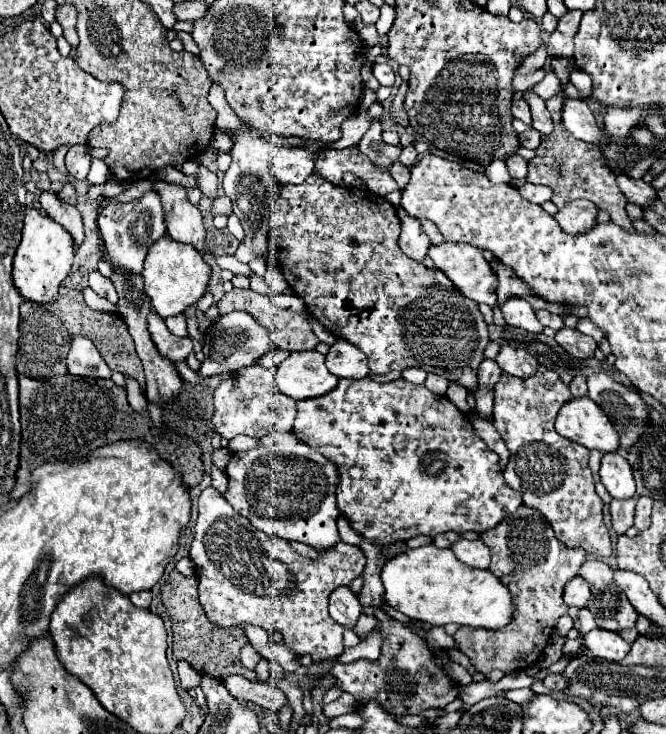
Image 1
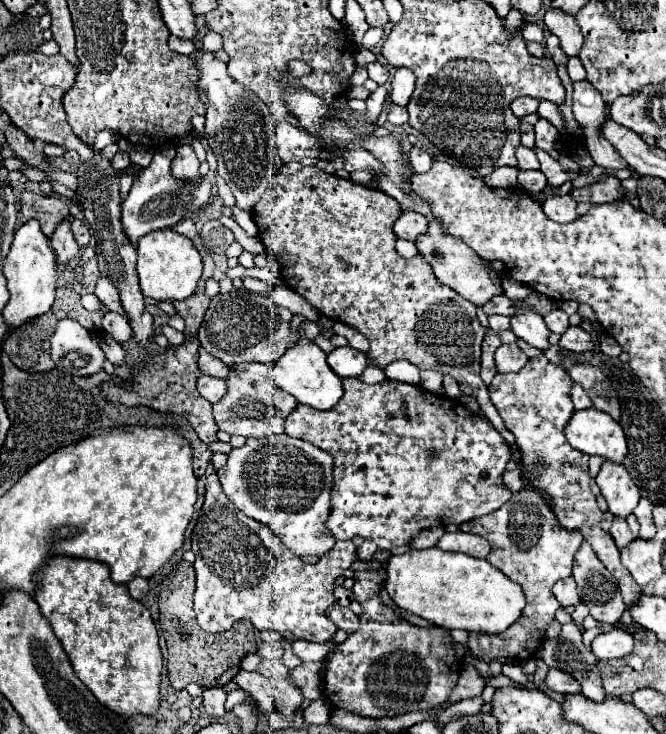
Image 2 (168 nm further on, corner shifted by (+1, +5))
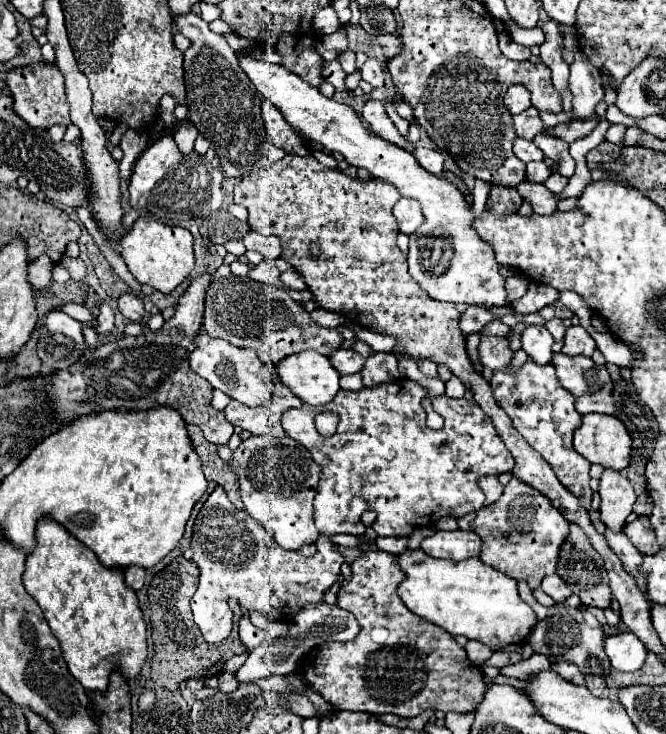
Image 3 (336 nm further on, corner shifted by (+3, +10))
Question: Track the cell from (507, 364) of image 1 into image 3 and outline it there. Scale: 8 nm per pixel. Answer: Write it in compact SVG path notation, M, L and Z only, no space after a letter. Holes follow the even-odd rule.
M482 337L480 361L490 369L504 369L512 361L514 353L506 337Z

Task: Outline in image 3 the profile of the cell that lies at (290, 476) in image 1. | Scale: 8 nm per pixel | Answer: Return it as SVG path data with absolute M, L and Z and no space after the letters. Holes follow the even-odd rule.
M252 435L250 439L240 443L240 447L232 453L228 465L238 477L244 509L248 511L248 515L262 521L274 533L280 547L296 551L302 545L316 543L318 529L314 527L312 501L316 497L322 467L318 467L306 447L302 447L288 435Z

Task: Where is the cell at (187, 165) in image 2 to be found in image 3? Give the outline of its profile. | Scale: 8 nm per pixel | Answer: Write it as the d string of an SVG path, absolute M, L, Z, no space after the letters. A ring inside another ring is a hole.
M182 121L182 123L178 125L178 129L174 131L174 141L176 141L180 153L184 153L184 155L194 151L194 141L196 141L196 137L198 137L198 129L196 129L192 123L186 123L186 121Z

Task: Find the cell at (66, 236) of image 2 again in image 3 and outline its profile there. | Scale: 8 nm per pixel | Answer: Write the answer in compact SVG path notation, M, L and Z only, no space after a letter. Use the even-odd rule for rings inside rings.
M40 255L34 263L30 263L28 269L28 281L36 287L48 287L52 283L52 269L54 269L54 261L48 255Z

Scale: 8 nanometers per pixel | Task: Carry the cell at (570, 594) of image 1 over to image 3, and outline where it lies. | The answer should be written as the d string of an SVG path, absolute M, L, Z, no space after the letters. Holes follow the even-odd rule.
M548 575L548 577L544 577L544 581L542 581L540 587L542 587L542 591L548 593L556 603L562 603L566 597L572 595L570 587L566 585L566 581L564 581L560 575Z

